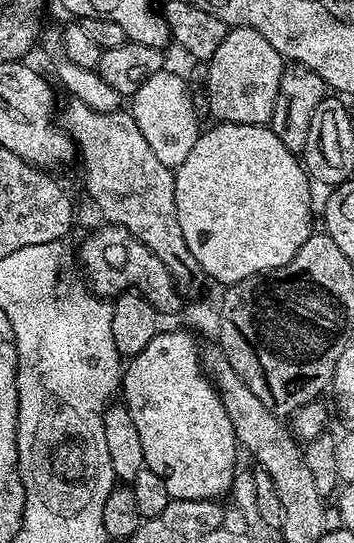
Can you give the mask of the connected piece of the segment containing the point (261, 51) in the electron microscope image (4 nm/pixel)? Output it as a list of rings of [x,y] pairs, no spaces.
[[[248,27],[230,28],[225,41],[221,41],[217,53],[213,53],[206,66],[212,120],[241,125],[270,124],[285,60],[261,33]]]

